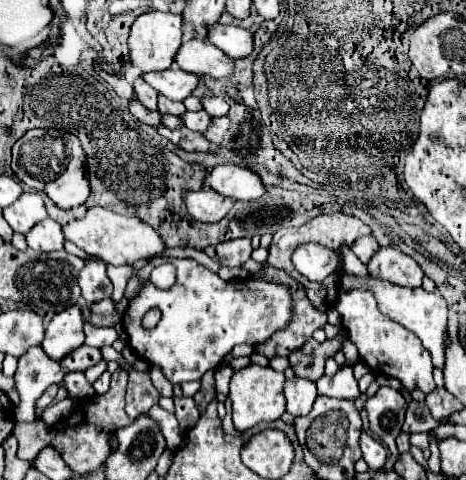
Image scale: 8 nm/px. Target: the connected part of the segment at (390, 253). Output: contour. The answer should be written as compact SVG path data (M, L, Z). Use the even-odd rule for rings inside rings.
M379 247L367 263L367 273L371 277L381 277L409 287L419 287L423 279L423 269L419 263L395 247Z

